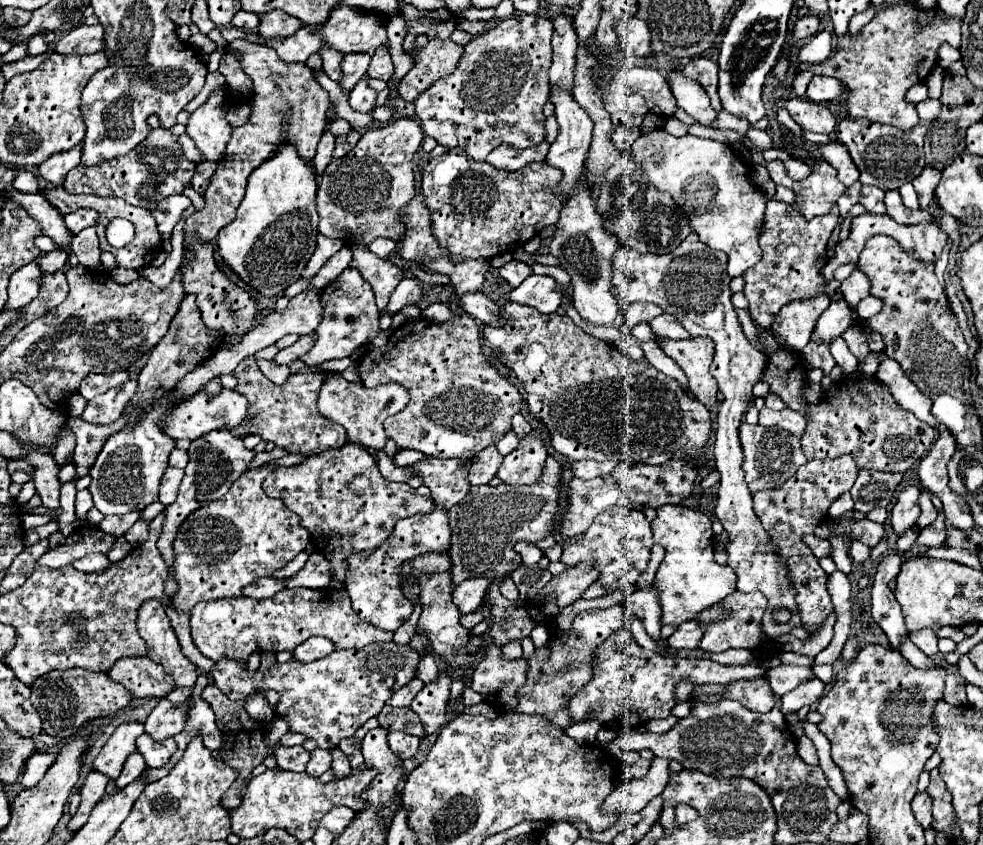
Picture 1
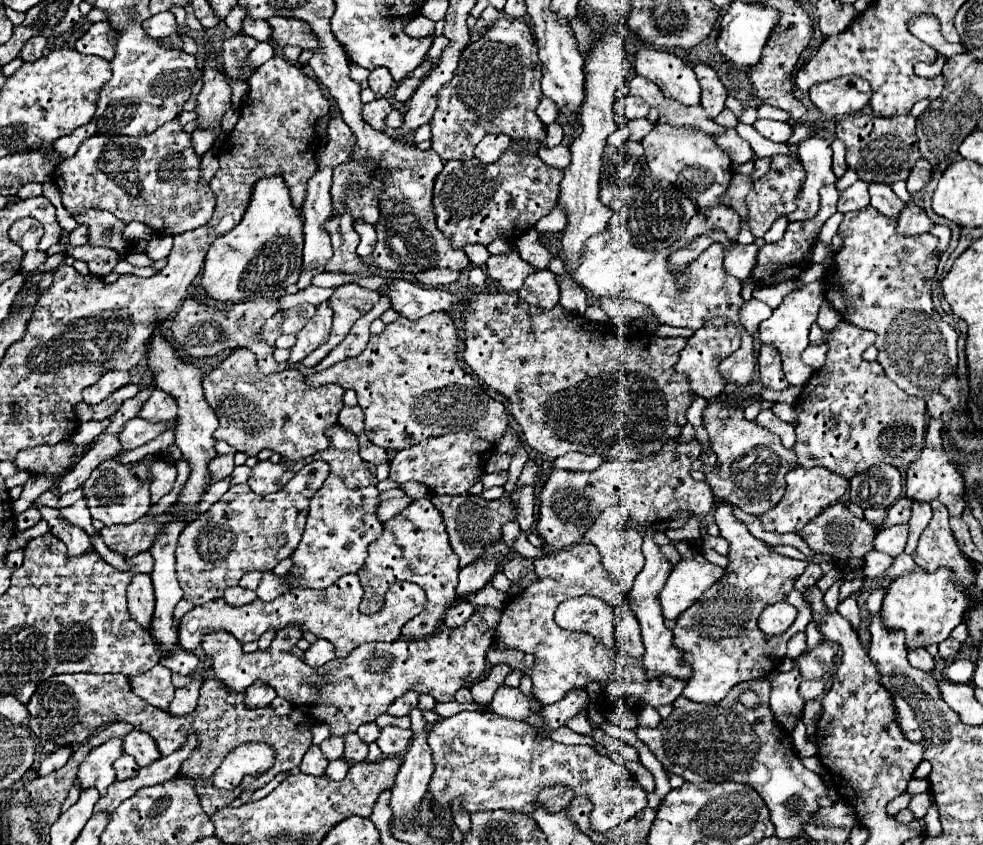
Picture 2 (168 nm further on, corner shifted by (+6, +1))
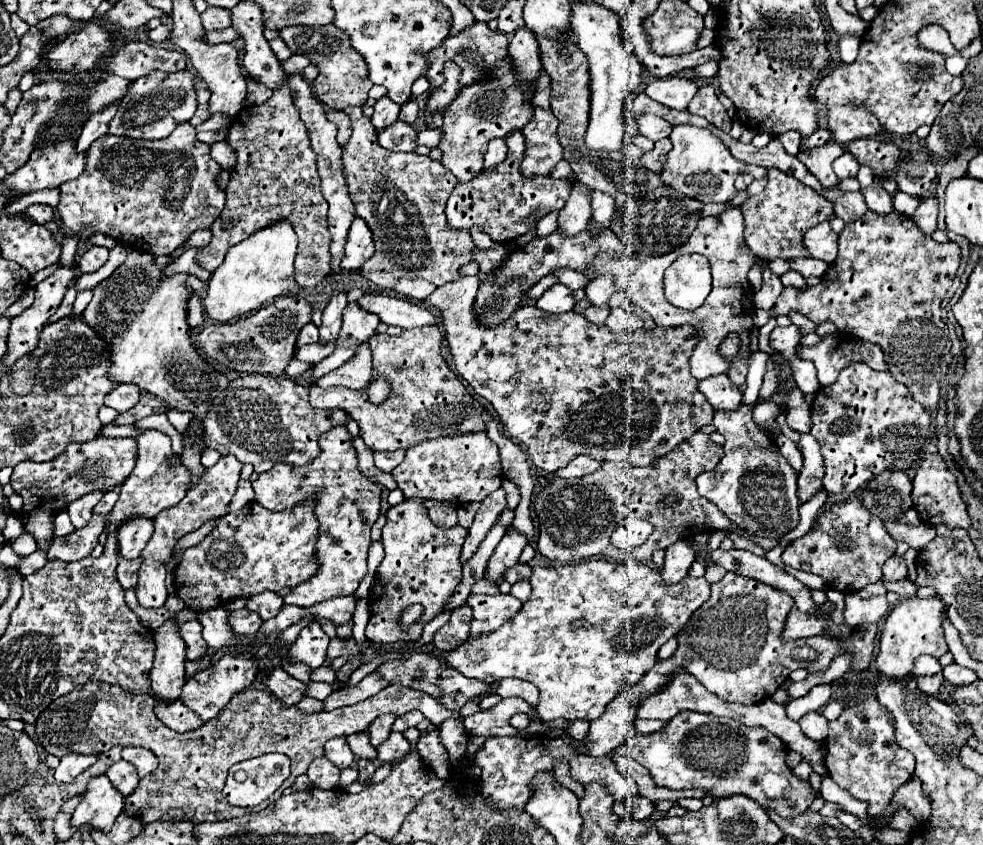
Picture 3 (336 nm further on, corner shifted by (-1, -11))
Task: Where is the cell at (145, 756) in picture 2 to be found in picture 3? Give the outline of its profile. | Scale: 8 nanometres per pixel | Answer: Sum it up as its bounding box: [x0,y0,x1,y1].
[121,746,157,778]

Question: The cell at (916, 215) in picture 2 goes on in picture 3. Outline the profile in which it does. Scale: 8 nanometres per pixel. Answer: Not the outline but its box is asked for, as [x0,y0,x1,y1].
[913,198,939,234]

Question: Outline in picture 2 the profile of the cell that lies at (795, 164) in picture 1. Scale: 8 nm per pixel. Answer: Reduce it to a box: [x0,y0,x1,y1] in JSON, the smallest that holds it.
[746,156,804,236]

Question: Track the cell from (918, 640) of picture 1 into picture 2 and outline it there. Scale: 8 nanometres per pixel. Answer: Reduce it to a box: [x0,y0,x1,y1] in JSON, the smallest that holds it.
[908,648,934,672]

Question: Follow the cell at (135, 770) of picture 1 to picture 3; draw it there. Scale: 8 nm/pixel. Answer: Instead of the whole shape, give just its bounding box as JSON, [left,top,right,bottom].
[107,760,139,796]

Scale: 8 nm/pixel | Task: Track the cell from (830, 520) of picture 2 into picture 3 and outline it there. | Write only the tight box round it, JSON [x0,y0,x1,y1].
[783,498,897,592]

